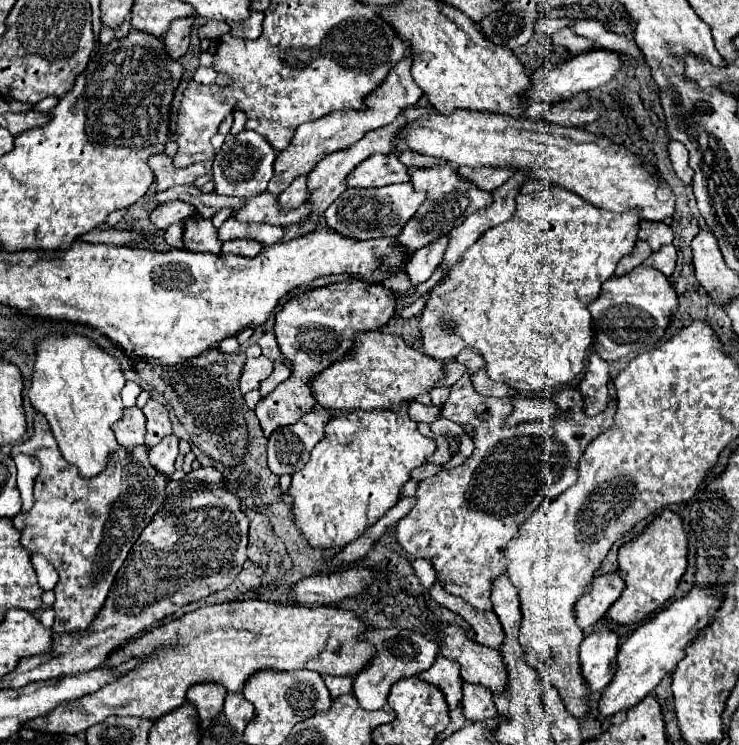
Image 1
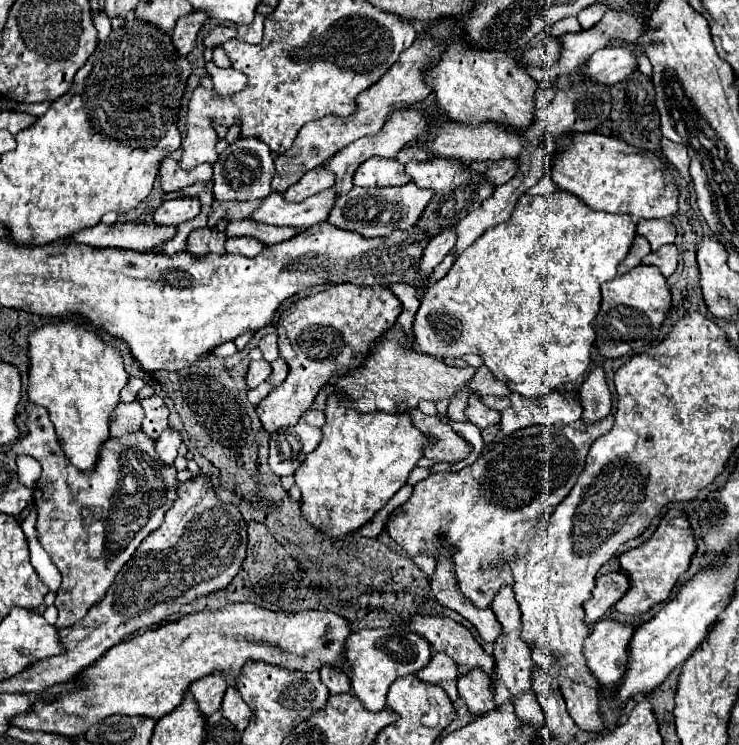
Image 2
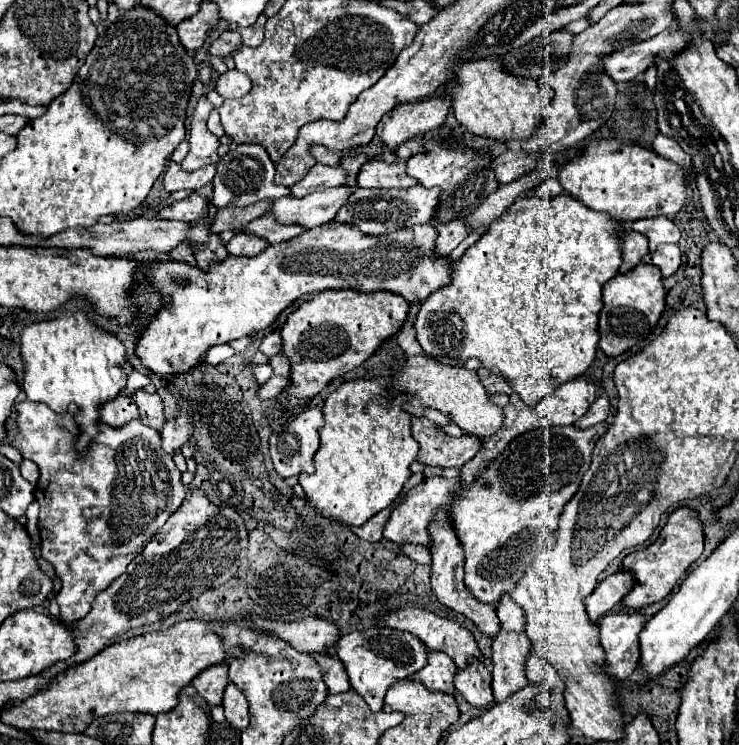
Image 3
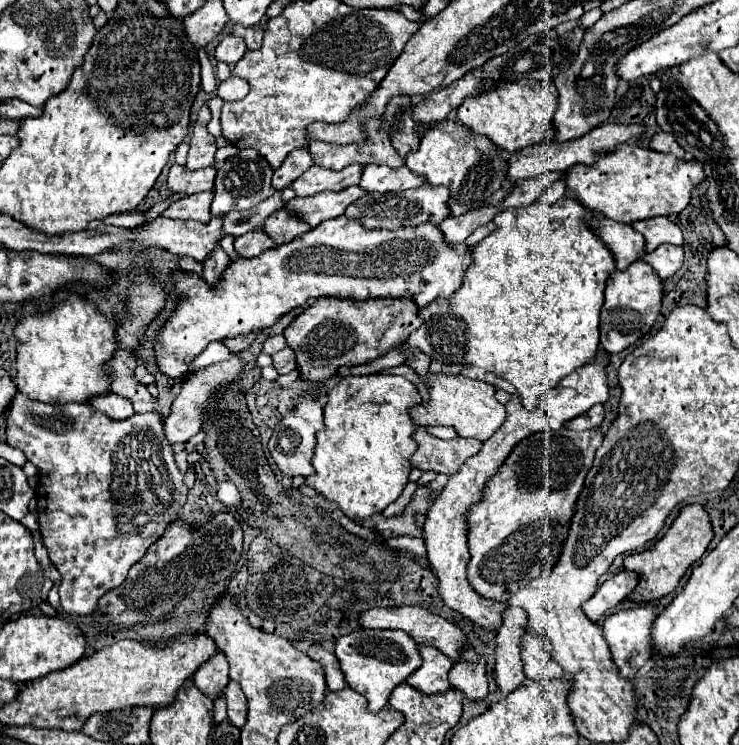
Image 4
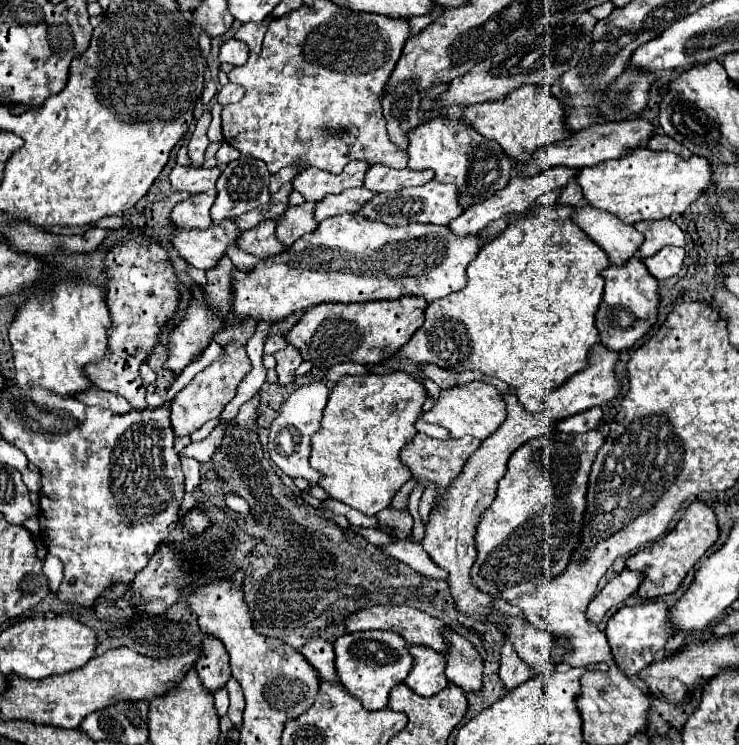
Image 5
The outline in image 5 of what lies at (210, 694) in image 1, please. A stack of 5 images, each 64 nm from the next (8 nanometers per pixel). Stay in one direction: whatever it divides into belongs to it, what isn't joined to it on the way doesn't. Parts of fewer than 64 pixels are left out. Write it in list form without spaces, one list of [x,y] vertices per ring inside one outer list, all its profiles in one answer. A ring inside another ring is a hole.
[[[204,636],[202,646],[204,646],[204,652],[194,668],[198,672],[202,686],[208,692],[216,692],[216,690],[224,688],[230,678],[228,652],[222,648],[220,640],[216,640],[212,636]]]

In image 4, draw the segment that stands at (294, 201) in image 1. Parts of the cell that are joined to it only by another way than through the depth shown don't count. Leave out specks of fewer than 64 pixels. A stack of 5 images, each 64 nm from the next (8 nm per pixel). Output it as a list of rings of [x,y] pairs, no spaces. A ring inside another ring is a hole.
[[[314,164],[298,180],[292,182],[292,190],[296,192],[296,196],[314,196],[316,192],[322,192],[322,190],[338,192],[352,184],[358,184],[360,172],[362,172],[360,164],[346,166],[340,172],[332,172],[332,170],[326,170],[326,168],[320,168]]]

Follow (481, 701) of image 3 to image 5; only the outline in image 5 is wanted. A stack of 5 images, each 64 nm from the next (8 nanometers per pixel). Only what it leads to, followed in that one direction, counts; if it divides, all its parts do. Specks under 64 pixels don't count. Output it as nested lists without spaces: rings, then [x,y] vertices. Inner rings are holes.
[[[452,630],[446,632],[446,638],[450,642],[450,650],[446,654],[446,678],[464,692],[478,692],[482,688],[484,670],[480,654],[472,648],[472,644],[466,638]]]

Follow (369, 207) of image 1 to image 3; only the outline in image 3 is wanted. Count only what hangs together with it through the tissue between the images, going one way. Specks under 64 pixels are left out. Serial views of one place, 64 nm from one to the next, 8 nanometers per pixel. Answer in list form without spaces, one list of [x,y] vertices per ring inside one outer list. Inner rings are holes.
[[[358,186],[348,198],[348,204],[344,204],[344,208],[340,208],[340,212],[334,216],[334,220],[340,224],[358,226],[364,234],[382,236],[400,228],[412,228],[416,224],[426,224],[428,220],[432,220],[438,206],[438,194],[440,194],[440,188],[428,190],[422,186],[392,188],[392,190],[376,190],[376,188],[366,190]]]

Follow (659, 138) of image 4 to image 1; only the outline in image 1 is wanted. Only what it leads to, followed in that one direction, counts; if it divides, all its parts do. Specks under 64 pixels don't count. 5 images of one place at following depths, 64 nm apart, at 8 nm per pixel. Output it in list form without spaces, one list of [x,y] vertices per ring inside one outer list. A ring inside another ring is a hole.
[[[670,142],[668,144],[668,152],[670,152],[670,162],[672,162],[672,168],[674,168],[676,176],[686,186],[690,186],[692,184],[692,168],[688,164],[688,150],[686,150],[686,146],[680,144],[680,142]]]

